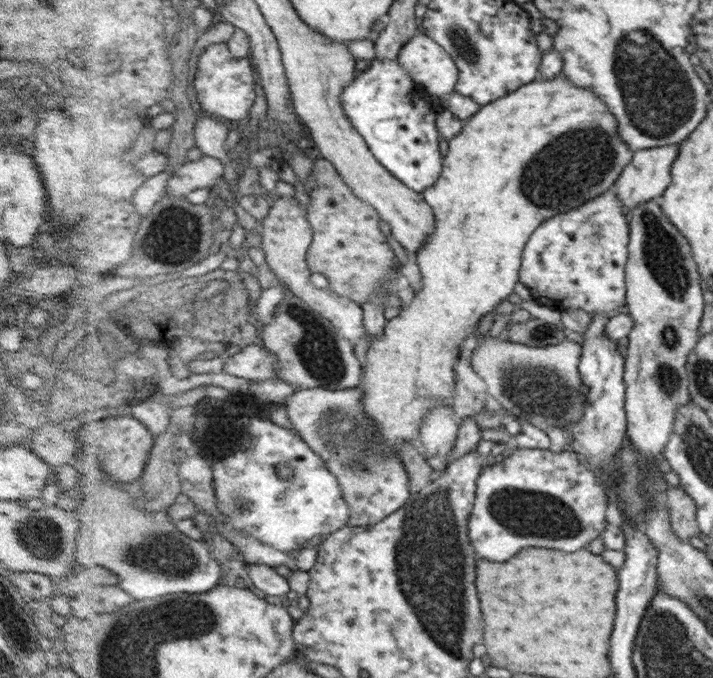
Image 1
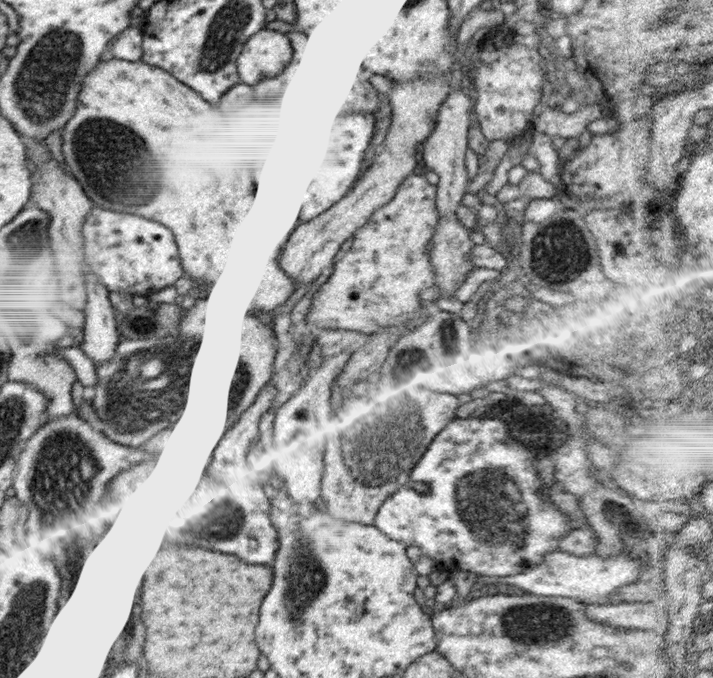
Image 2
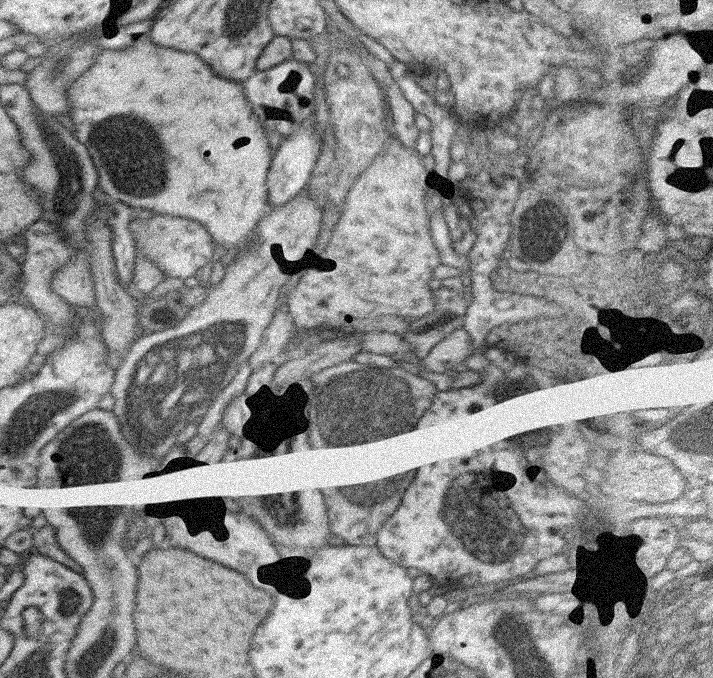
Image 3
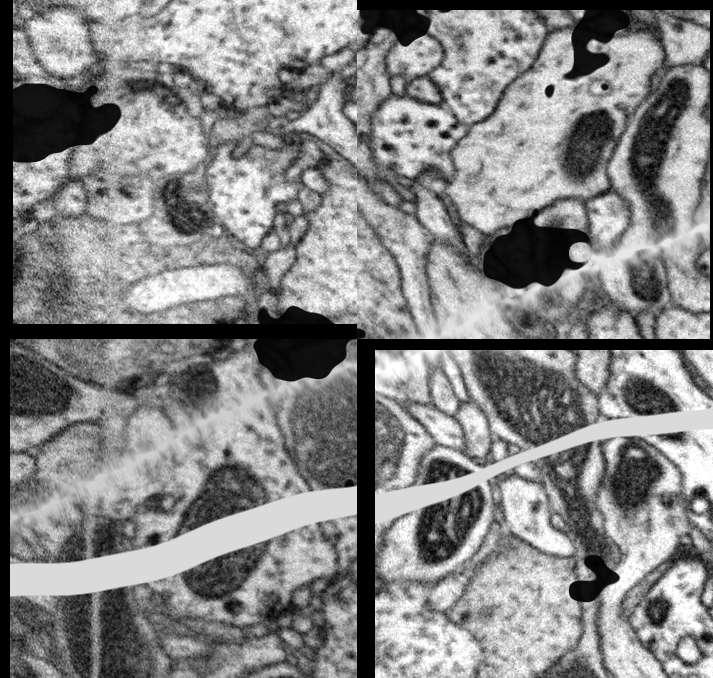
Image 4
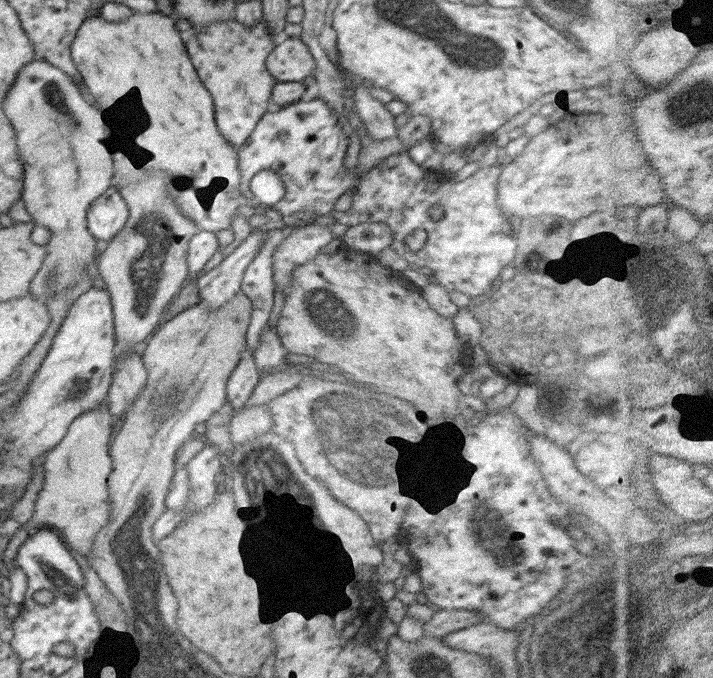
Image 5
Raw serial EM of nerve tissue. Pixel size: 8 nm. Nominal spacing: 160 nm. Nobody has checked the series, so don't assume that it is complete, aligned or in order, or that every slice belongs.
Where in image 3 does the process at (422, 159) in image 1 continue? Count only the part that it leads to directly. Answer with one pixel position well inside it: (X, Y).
(290, 172)

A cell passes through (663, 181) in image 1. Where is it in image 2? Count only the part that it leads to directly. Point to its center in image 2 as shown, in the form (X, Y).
(59, 194)

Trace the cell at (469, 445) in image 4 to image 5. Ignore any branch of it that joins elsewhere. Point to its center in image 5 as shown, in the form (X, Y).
(244, 377)

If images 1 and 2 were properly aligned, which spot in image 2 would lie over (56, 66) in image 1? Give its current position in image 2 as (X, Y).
(661, 74)

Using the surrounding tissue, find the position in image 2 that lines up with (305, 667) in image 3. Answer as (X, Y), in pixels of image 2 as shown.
(309, 641)

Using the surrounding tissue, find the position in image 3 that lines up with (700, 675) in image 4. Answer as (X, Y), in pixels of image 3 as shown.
(30, 653)

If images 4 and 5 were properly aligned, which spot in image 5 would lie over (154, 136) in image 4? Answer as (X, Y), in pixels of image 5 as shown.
(563, 167)

